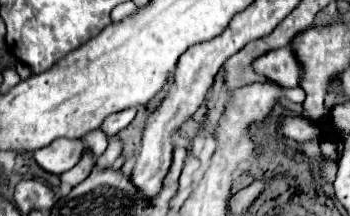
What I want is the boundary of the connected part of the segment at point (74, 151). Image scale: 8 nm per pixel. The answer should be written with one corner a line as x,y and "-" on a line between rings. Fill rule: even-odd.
57,138
53,144
35,150
35,160
44,170
61,175
71,169
85,154
81,139

